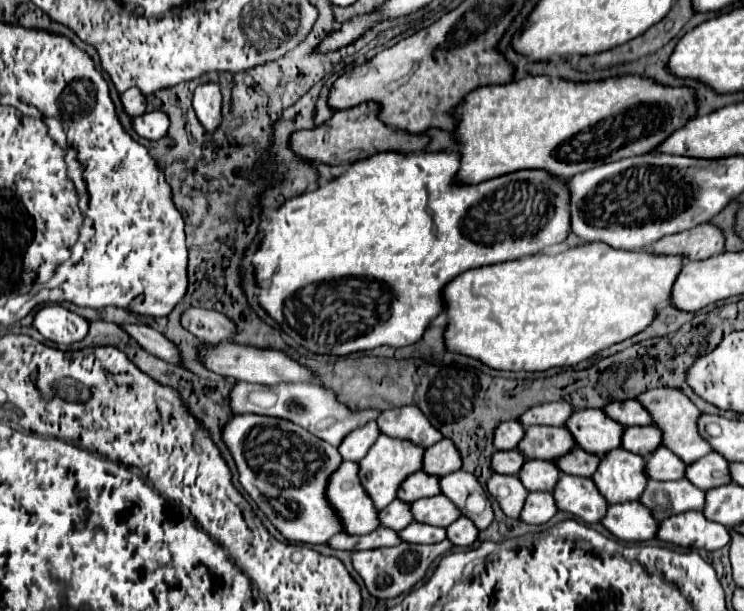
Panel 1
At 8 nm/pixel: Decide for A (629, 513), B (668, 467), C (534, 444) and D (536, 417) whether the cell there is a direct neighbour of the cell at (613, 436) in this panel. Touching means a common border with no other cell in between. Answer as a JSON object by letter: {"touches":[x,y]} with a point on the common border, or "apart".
{"A":"apart","B":"apart","C":{"touches":[571,434]},"D":{"touches":[569,417]}}

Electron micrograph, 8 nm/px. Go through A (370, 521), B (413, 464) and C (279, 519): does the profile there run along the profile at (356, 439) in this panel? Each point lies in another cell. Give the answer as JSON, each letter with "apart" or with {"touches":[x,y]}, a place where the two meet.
{"A":{"touches":[350,461]},"B":{"touches":[369,448]},"C":{"touches":[340,454]}}

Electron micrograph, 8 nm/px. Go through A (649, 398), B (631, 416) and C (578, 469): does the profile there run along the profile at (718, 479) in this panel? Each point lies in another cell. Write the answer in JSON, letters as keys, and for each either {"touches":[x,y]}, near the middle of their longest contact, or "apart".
{"A":{"touches":[699,458]},"B":"apart","C":"apart"}

